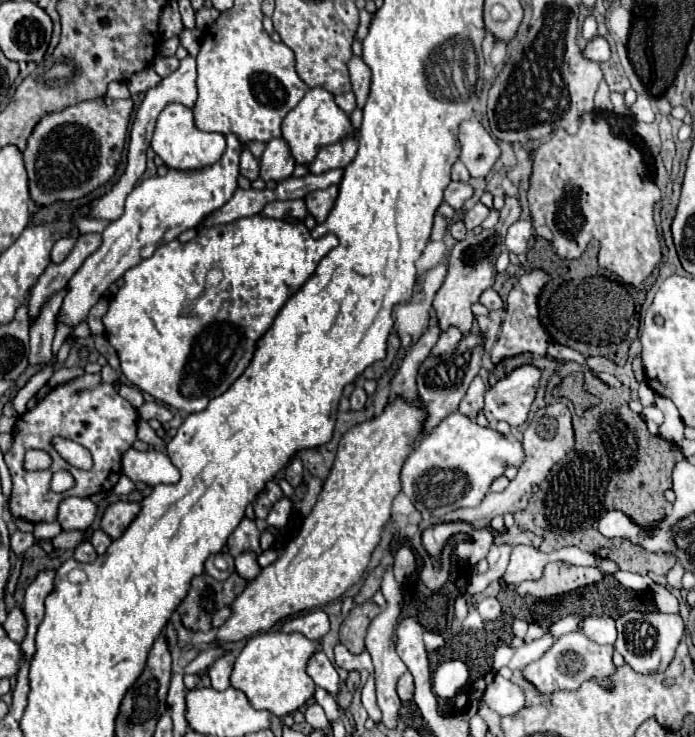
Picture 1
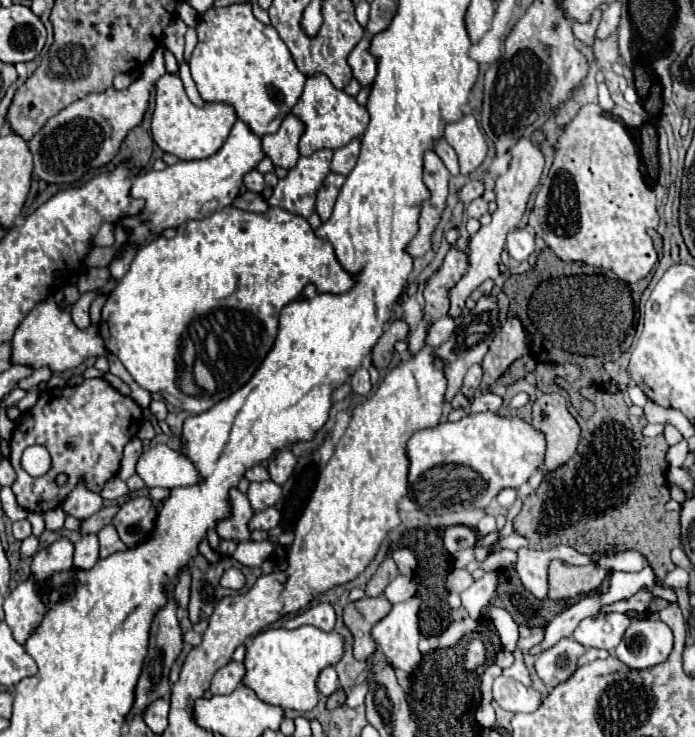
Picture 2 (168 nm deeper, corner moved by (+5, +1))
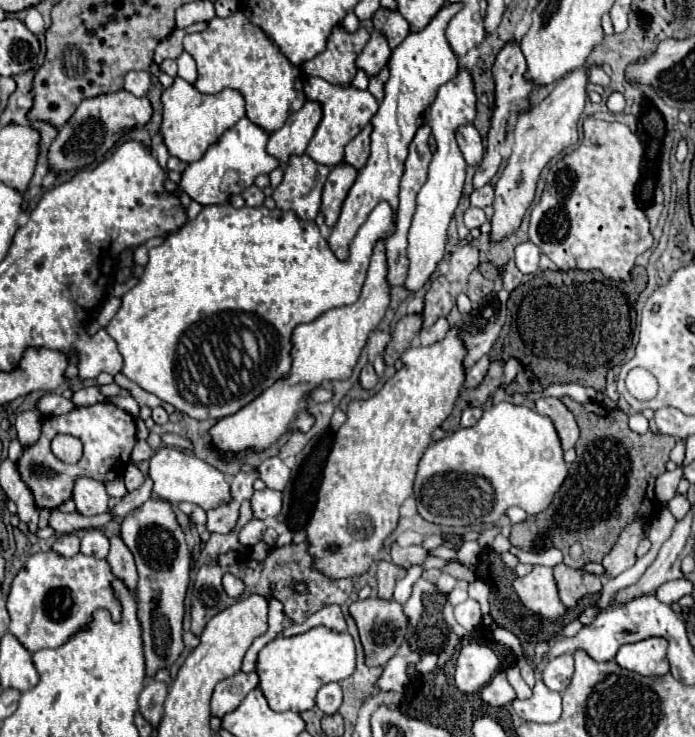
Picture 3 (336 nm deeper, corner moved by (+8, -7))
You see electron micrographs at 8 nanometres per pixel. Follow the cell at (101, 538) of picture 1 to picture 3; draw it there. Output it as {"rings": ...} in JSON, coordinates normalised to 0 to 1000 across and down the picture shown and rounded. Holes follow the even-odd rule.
{"rings":[[[171,726],[157,729],[157,734],[160,734],[160,745],[154,753],[154,764],[160,769],[160,777],[165,783],[177,786],[186,799],[194,799],[197,796],[197,772],[194,772],[188,748],[180,742],[180,737],[174,734]]]}

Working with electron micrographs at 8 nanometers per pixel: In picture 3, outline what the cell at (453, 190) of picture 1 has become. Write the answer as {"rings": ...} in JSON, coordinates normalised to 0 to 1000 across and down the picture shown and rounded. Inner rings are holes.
{"rings":[[[698,251],[692,256],[683,256],[678,262],[675,273],[678,273],[681,281],[701,281],[701,278],[706,278],[709,275],[709,254],[706,251]]]}

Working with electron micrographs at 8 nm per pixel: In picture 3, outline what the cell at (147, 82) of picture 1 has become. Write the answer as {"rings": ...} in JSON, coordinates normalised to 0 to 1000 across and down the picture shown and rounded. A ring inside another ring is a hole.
{"rings":[[[252,104],[249,115],[235,123],[232,140],[235,140],[232,164],[235,194],[243,210],[260,216],[263,221],[278,221],[281,216],[289,216],[298,199],[312,194],[327,175],[332,175],[344,161],[353,159],[353,140],[344,123],[321,121],[318,126],[309,129],[292,129],[260,104]]]}

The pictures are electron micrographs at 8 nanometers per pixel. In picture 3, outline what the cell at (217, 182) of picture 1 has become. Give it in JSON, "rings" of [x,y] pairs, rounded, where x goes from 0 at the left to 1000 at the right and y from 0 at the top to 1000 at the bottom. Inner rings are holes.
{"rings":[[[350,159],[332,175],[327,175],[321,186],[309,197],[304,197],[301,205],[286,218],[275,221],[260,235],[260,246],[255,248],[255,256],[243,259],[243,265],[260,267],[263,262],[269,262],[278,273],[283,273],[292,281],[329,275],[329,267],[338,262],[347,262],[353,254],[361,254],[370,237],[390,235],[401,224],[401,218],[381,205],[384,189],[387,183],[376,172],[370,172],[355,159]],[[324,237],[327,237],[327,273],[324,273],[324,251],[321,251]],[[350,246],[353,246],[353,254],[350,254]]]}

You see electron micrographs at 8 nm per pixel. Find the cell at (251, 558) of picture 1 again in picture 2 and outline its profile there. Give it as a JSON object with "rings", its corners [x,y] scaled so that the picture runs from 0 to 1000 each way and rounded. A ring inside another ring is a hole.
{"rings":[[[383,731],[383,734],[374,734],[374,737],[365,737],[365,734],[345,734],[340,748],[337,748],[337,758],[345,761],[348,767],[357,767],[357,769],[374,769],[380,764],[383,756],[394,753],[400,737]]]}

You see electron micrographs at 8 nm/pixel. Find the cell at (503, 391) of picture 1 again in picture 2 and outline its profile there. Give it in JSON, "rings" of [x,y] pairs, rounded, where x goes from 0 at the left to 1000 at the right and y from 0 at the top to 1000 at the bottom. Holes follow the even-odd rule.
{"rings":[[[691,533],[679,541],[679,550],[676,550],[676,558],[679,560],[694,560],[694,558],[717,558],[722,550],[722,539],[711,536],[711,533]]]}

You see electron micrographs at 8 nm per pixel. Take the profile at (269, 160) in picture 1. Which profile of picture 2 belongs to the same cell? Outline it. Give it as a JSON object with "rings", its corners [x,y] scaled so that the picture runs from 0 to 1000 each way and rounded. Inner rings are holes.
{"rings":[[[412,156],[403,175],[391,183],[377,186],[380,208],[391,216],[394,227],[417,229],[426,224],[432,208],[429,208],[429,191],[437,180],[437,167],[426,156]]]}

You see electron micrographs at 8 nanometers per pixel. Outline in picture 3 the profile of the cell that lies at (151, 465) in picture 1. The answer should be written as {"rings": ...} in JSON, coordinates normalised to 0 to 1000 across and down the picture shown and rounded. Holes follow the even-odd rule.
{"rings":[[[232,607],[229,612],[223,612],[220,620],[214,623],[212,647],[220,653],[220,672],[240,677],[243,682],[269,680],[269,682],[286,685],[289,691],[298,693],[298,691],[315,688],[318,682],[329,680],[329,655],[327,655],[324,645],[315,636],[283,623],[281,617],[263,615],[258,609]]]}

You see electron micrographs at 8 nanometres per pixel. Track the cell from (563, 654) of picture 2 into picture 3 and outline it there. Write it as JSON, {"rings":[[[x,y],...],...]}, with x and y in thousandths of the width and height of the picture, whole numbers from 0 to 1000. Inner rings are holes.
{"rings":[[[804,889],[793,894],[778,913],[781,927],[793,938],[807,938],[822,924],[822,916],[824,916],[824,889]]]}

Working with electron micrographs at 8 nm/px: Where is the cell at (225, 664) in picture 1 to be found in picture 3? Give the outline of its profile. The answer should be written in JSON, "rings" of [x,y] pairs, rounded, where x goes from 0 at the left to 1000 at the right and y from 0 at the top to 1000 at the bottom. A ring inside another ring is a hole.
{"rings":[[[341,913],[335,919],[315,924],[304,946],[304,967],[309,973],[321,973],[324,967],[341,962],[353,943],[370,932],[370,927],[370,913]]]}

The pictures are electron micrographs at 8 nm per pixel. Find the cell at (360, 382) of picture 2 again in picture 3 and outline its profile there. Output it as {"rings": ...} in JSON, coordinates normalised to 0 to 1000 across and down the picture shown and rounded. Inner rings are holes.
{"rings":[[[528,493],[528,495],[519,501],[517,520],[519,520],[519,525],[522,525],[522,528],[528,528],[528,531],[534,531],[534,528],[542,522],[542,509],[540,509],[540,503],[537,503],[537,495],[534,495],[534,493]]]}

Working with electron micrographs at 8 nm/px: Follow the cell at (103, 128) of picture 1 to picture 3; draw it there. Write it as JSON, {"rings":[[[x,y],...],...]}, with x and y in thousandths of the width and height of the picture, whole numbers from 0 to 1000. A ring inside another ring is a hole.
{"rings":[[[165,123],[154,129],[142,129],[134,134],[122,134],[105,159],[82,175],[82,186],[71,197],[68,205],[68,218],[71,229],[76,235],[96,235],[96,232],[119,232],[142,221],[154,205],[174,189],[177,180],[194,175],[194,172],[209,172],[217,161],[217,140],[212,132],[194,132],[186,123]]]}

